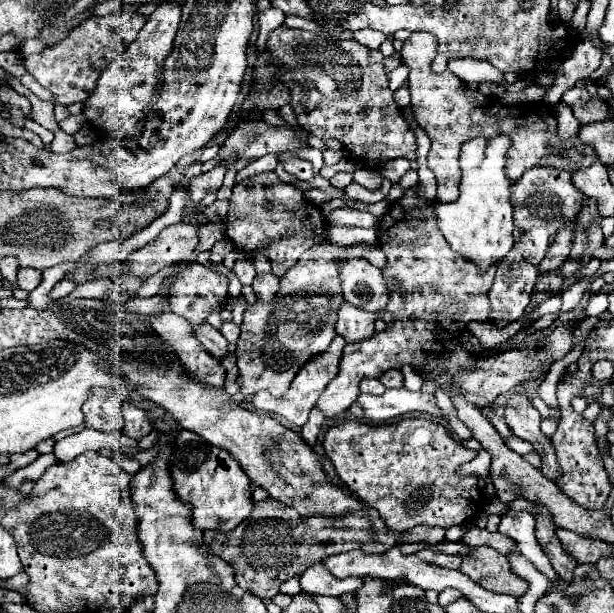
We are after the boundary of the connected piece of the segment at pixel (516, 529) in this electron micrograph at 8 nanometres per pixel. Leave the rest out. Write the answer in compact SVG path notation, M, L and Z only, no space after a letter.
M509 511L507 515L501 517L499 533L513 539L517 543L517 549L521 551L521 555L525 555L551 583L555 583L559 577L557 577L555 569L551 567L551 563L547 561L547 555L543 553L541 545L535 539L535 533L533 533L535 521L533 519L535 517L531 517L531 513L527 513L527 511L519 511L519 513Z

